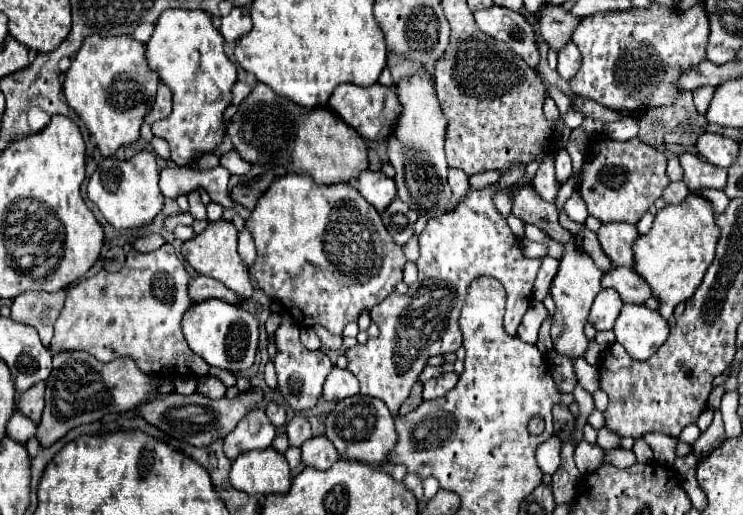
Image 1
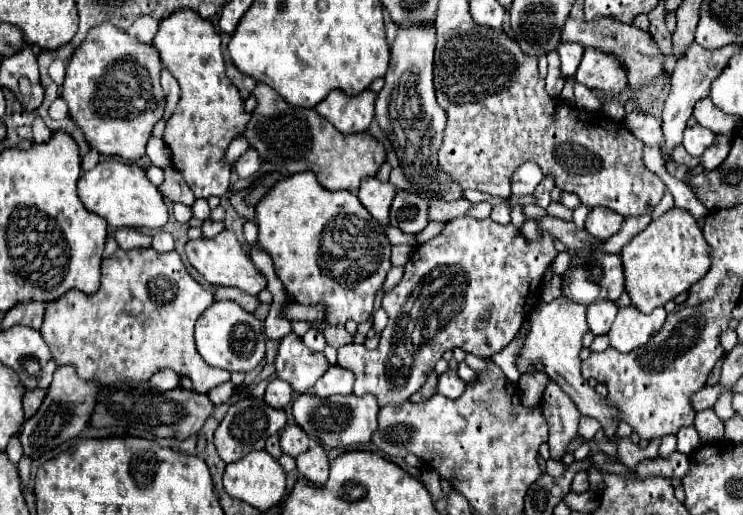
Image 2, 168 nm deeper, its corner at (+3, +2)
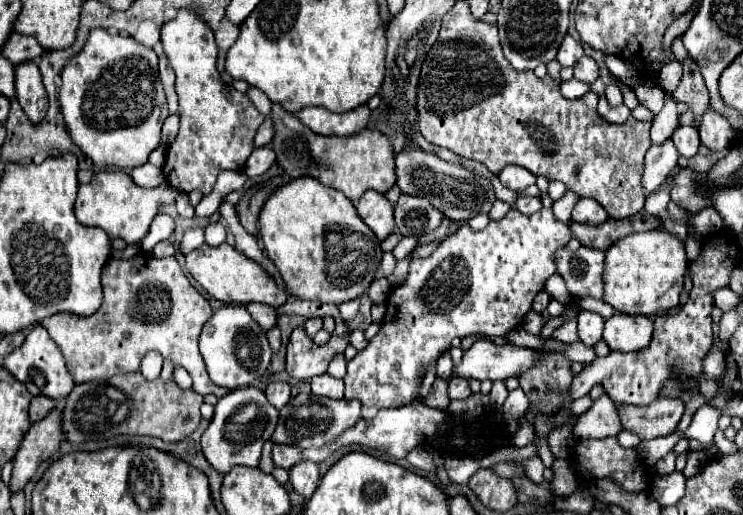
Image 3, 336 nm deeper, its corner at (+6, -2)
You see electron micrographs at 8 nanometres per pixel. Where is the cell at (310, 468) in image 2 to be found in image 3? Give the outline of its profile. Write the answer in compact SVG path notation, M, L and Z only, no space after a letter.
M299 462L289 470L289 482L297 494L303 498L311 498L311 494L319 486L319 466L315 462Z

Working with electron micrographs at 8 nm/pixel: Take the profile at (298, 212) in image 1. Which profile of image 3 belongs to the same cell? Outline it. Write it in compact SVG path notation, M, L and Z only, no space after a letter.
M297 178L281 186L263 204L259 236L287 290L305 300L341 304L361 298L373 282L383 256L377 236L359 218L353 202L313 178Z

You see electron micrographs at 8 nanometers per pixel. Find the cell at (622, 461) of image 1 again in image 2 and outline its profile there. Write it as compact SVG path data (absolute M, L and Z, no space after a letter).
M548 382L542 398L544 398L542 400L544 418L550 428L548 446L550 446L550 458L552 458L546 461L546 473L557 477L568 469L568 466L563 465L560 460L568 444L578 434L578 420L582 414L572 402L572 398L568 398L568 394L564 394L556 382Z

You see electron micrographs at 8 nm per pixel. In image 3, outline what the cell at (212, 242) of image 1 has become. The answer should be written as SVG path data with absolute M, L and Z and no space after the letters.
M221 244L217 248L213 246L199 246L197 250L189 252L185 256L185 268L189 274L215 298L225 304L239 304L247 306L251 302L263 302L273 308L279 308L287 300L287 292L277 286L277 282L251 258L247 258L243 252L229 244Z

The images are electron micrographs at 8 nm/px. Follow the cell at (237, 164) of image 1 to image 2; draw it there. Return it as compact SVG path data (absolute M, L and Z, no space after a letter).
M248 148L248 150L236 160L236 164L234 164L234 170L236 170L236 174L238 174L240 178L252 176L258 168L260 168L260 158L258 158L256 150L252 150L252 148Z

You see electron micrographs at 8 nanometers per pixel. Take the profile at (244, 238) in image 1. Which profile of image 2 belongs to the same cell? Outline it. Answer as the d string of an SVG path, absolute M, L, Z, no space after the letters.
M206 220L202 224L202 236L204 238L214 238L218 232L224 230L224 222L214 222L214 220Z

